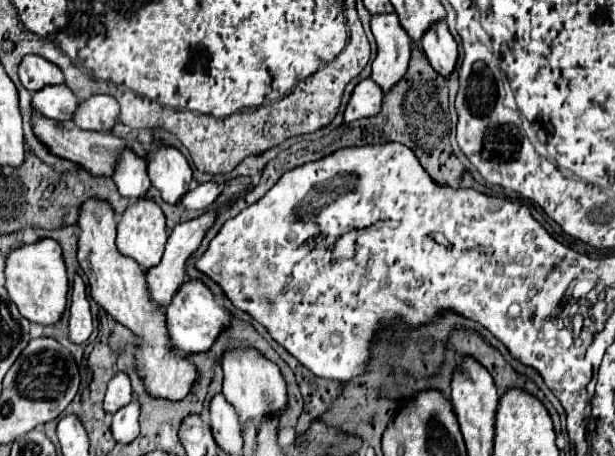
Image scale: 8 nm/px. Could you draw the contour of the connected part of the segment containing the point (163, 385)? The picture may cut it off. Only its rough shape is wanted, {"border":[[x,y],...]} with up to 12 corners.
{"border":[[87,200],[77,260],[91,298],[137,336],[147,394],[183,400],[199,370],[171,354],[165,310],[115,246],[111,206]]}

